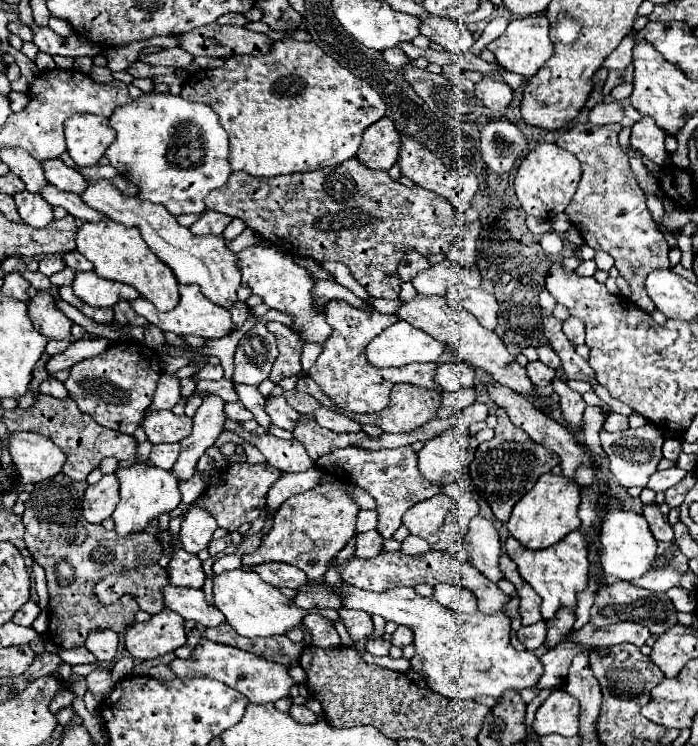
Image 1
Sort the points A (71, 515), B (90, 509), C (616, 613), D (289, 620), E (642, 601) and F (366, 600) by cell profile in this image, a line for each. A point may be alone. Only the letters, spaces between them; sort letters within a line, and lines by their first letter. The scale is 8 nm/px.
A
B
C E
D
F

